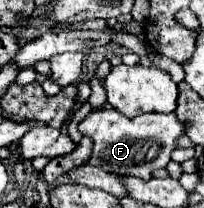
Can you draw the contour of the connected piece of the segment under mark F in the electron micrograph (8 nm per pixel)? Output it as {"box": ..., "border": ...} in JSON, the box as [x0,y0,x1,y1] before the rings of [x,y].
{"box":[80,109,186,179],"border":[[[102,109],[102,111],[92,111],[80,123],[80,133],[92,137],[94,141],[90,165],[102,167],[114,175],[150,179],[154,169],[166,167],[166,163],[170,161],[170,153],[176,149],[178,139],[186,133],[186,123],[180,121],[176,113],[170,115],[146,113],[128,119],[116,109]]]}

